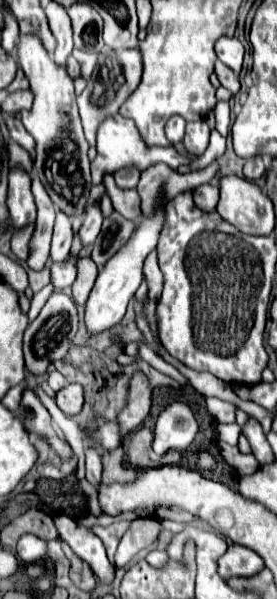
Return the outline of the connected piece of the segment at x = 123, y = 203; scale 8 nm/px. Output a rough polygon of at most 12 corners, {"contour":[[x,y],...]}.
{"contour":[[113,175],[103,178],[113,207],[127,219],[141,219],[137,189],[119,189]]}

